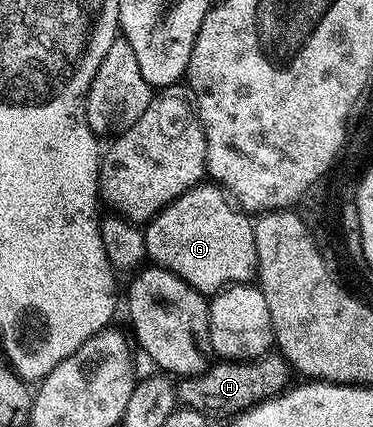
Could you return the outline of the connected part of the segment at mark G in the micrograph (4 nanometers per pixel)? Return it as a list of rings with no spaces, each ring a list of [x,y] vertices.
[[[216,184],[192,186],[183,196],[167,204],[144,227],[147,258],[154,266],[161,266],[169,274],[181,278],[200,294],[220,294],[227,286],[249,284],[258,277],[257,249],[253,235],[254,223],[248,213],[235,208],[224,190]]]

